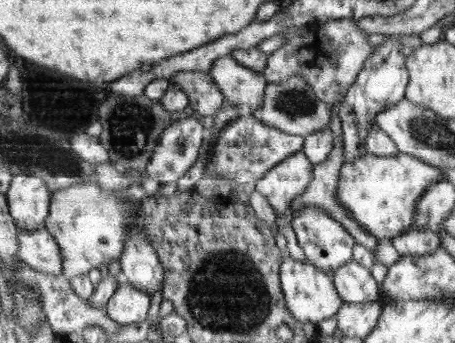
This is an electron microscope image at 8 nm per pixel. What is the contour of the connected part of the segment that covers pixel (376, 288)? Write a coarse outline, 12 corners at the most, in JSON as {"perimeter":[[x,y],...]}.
{"perimeter":[[355,260],[333,275],[344,303],[378,301],[382,287]]}

